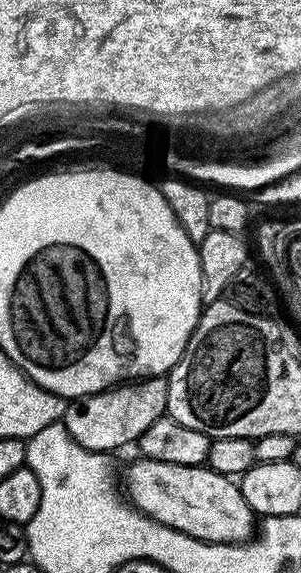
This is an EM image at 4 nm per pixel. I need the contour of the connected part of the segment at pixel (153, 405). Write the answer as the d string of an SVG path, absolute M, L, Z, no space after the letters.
M160 376L133 379L128 383L107 387L101 393L78 396L66 404L63 418L65 430L71 439L75 439L75 443L79 443L79 447L96 453L109 453L124 445L132 446L141 438L143 431L155 423L155 419L166 416L168 390L168 380Z

